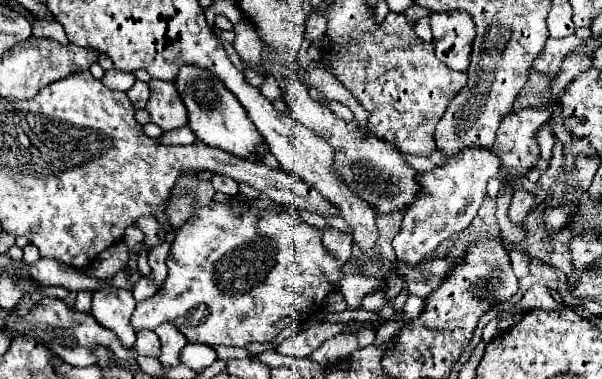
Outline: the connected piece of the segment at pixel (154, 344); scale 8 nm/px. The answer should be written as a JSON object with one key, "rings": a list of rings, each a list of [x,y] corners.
{"rings":[[[139,330],[137,332],[137,342],[135,342],[135,350],[143,356],[155,356],[159,354],[159,338],[155,332],[151,330]]]}

